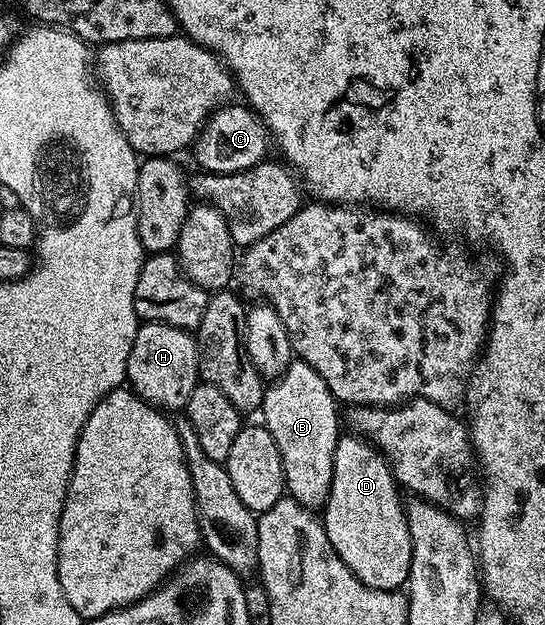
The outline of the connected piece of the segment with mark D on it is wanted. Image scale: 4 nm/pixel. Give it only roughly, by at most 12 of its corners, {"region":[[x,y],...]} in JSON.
{"region":[[359,435],[334,451],[322,510],[334,551],[371,589],[412,562],[406,505]]}

